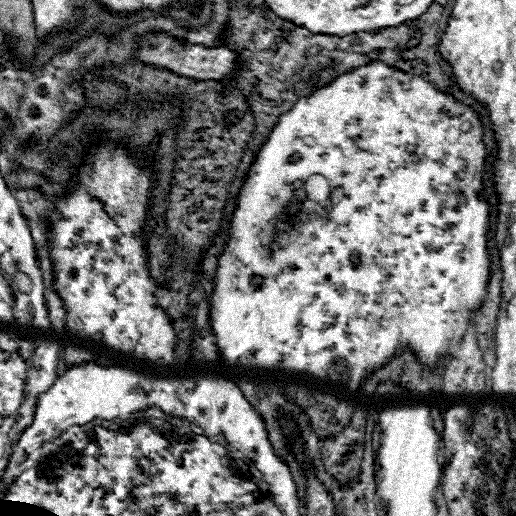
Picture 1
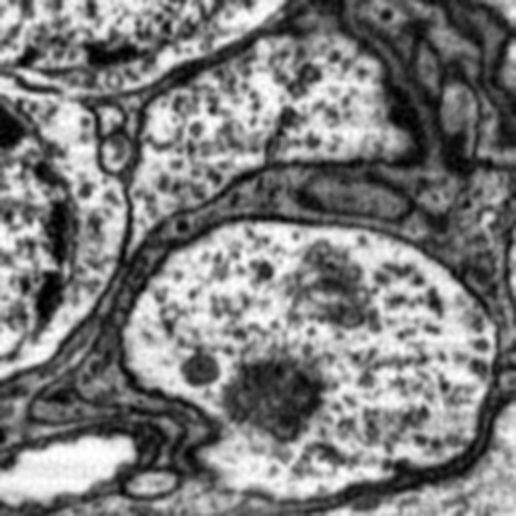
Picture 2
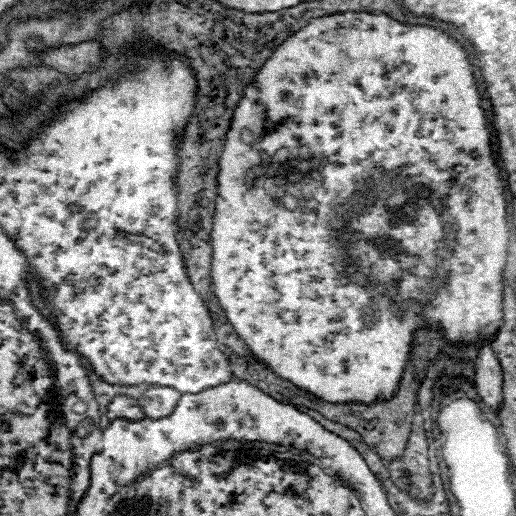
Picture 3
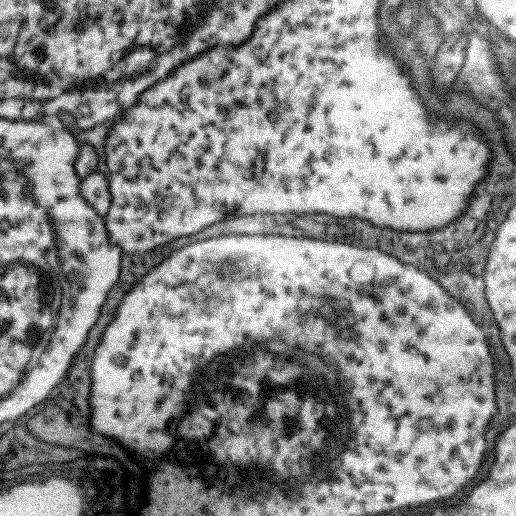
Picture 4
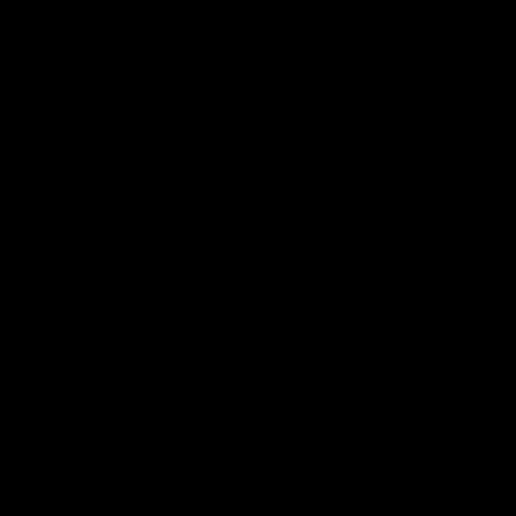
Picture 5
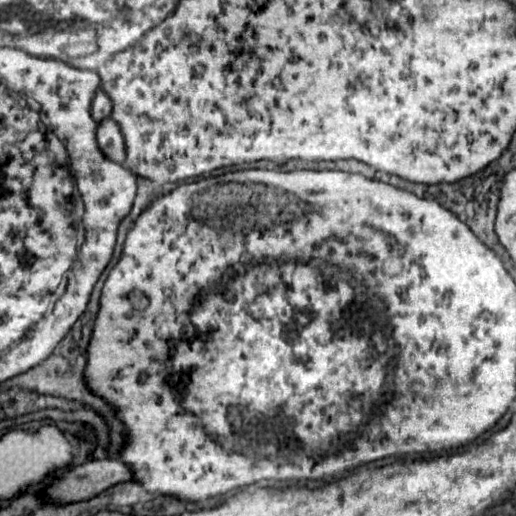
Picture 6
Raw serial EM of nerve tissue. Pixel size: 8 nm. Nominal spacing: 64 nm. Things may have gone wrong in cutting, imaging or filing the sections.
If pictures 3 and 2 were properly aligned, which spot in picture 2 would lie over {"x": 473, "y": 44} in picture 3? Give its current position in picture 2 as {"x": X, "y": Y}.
{"x": 470, "y": 475}

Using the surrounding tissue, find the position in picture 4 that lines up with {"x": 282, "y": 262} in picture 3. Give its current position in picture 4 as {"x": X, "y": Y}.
{"x": 237, "y": 309}

